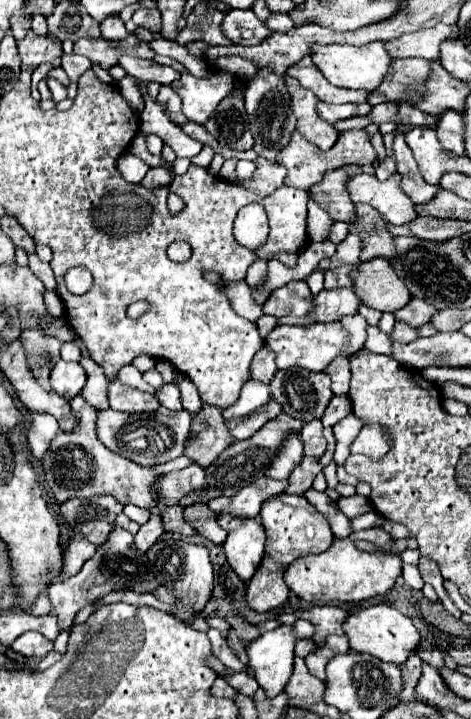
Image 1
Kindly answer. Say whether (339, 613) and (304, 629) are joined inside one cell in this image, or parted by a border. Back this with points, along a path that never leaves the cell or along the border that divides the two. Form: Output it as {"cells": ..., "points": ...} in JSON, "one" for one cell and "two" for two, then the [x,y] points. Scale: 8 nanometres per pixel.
{"cells":"two","points":[[298,619],[307,620],[311,622],[313,626],[315,626],[315,634],[313,634],[313,638],[311,639]]}

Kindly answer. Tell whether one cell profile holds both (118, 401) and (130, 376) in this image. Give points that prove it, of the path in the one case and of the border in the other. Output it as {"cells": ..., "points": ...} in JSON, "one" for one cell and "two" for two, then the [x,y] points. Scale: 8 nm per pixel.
{"cells":"two","points":[[116,381],[119,381],[121,384],[124,384],[125,386],[130,386],[131,388],[138,388],[139,390],[147,391],[155,395]]}

